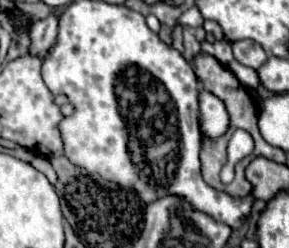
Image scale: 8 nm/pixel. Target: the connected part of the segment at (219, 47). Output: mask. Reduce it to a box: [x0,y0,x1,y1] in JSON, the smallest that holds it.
[202,37,234,63]

